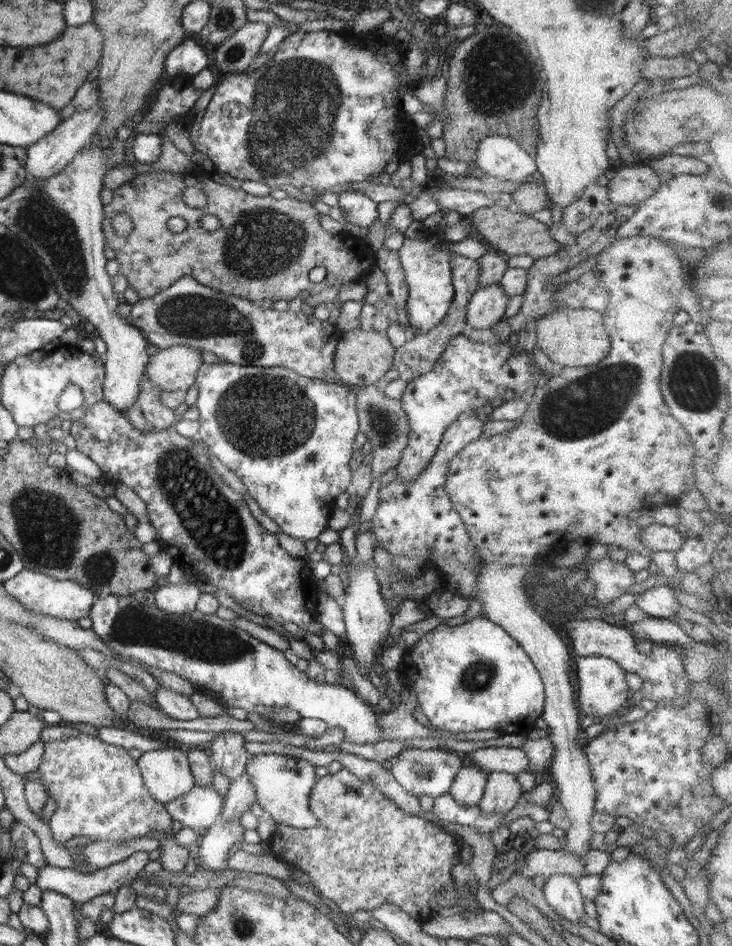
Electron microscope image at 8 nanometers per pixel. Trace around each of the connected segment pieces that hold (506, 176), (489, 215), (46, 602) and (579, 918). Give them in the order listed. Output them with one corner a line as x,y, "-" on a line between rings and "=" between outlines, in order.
488,136
488,138
480,140
471,165
472,168
480,168
486,175
497,176
502,180
512,182
525,182
530,174
534,174
537,171
534,155
528,154
517,141
507,136
=
495,204
491,207
482,207
472,212
466,218
468,227
474,226
476,232
486,240
495,252
506,257
526,254
532,258
539,259
556,254
561,250
561,244
555,240
552,225
544,225
532,216
521,214
515,209
508,209
=
22,569
16,576
3,582
5,591
21,602
28,610
51,616
58,620
77,621
79,618
89,616
96,594
92,594
89,588
82,588
80,584
72,580
56,580
51,576
33,570
=
556,874
546,879
543,888
546,904
562,918
576,924
582,924
586,916
584,896
580,893
576,878

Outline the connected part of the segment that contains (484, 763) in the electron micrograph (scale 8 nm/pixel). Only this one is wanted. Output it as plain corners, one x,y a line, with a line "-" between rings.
505,746
478,748
462,756
489,773
507,772
515,775
529,771
530,768
528,755
521,748

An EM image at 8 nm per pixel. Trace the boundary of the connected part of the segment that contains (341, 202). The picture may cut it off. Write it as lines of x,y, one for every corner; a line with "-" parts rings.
340,192
333,198
333,202
344,210
345,224
349,222
355,226
358,224
368,228
368,232
378,216
377,202
362,192

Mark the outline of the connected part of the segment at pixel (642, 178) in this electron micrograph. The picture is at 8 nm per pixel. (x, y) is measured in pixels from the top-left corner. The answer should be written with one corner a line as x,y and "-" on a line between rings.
633,163
618,170
608,181
608,200
617,206
638,205
652,196
660,185
660,178
652,167

